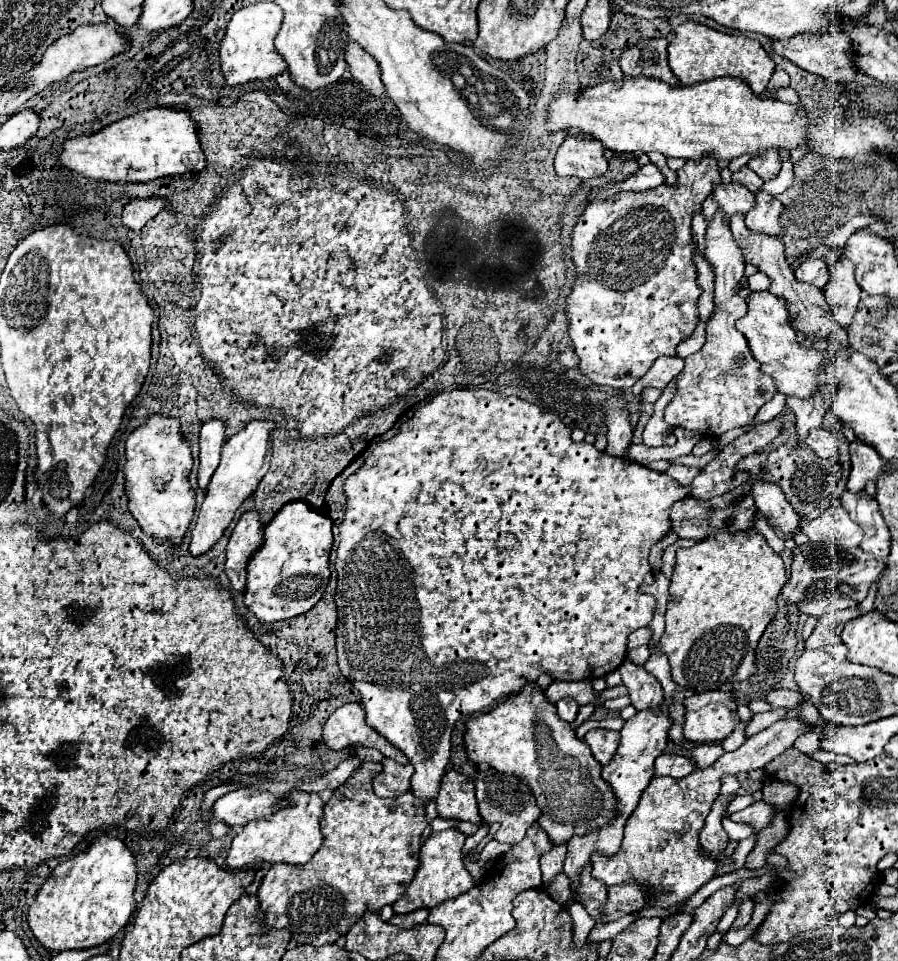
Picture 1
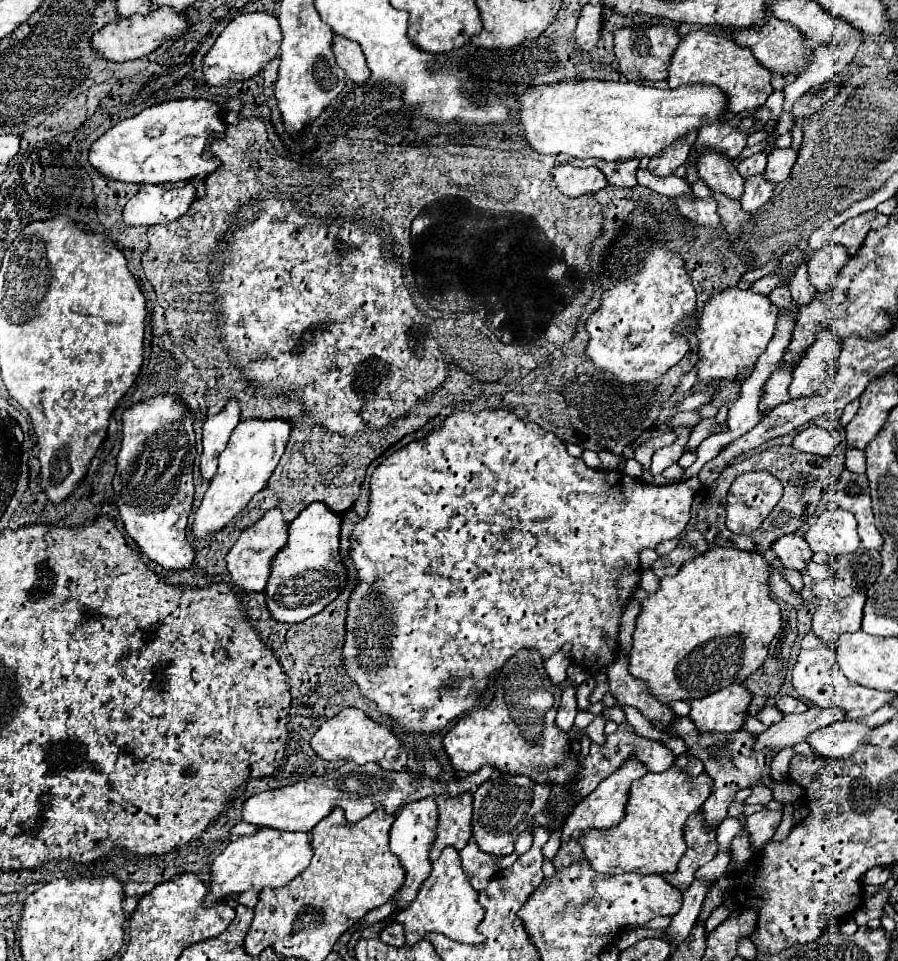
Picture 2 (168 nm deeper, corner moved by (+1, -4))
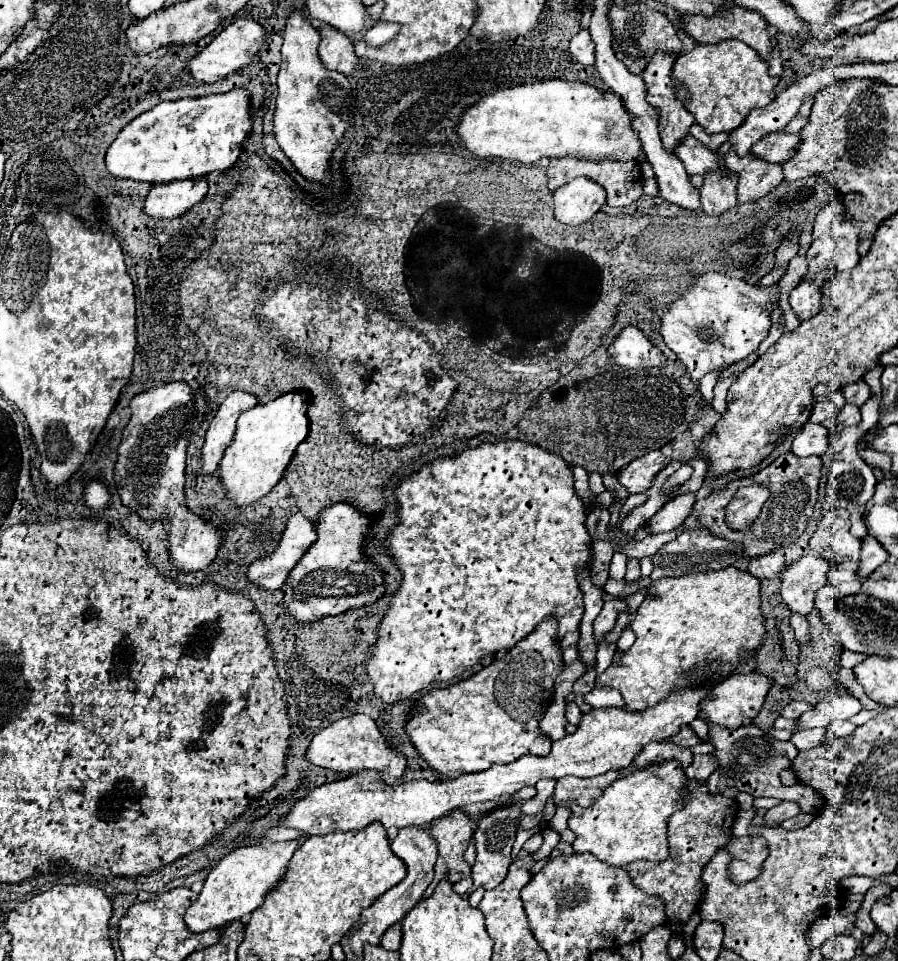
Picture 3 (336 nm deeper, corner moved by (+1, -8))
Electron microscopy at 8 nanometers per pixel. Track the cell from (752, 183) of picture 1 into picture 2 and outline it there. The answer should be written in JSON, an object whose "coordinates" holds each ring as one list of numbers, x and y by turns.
{"coordinates":[[762,150,750,158,744,158,740,164,738,164,738,172,742,178,748,178,748,176,754,176,754,174,762,174,764,168,766,168,766,158,768,158,768,152]]}

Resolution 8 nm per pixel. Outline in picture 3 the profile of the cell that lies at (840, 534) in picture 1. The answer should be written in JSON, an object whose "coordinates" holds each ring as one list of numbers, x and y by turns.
{"coordinates":[[834,508,818,524,810,538,810,548,814,554,828,562,856,562,860,558,862,540,850,534,848,510]]}

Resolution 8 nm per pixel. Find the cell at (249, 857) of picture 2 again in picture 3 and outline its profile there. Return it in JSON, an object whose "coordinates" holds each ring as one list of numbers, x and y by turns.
{"coordinates":[[300,840,286,842,258,842,252,846,240,846,216,864,198,896,198,900,186,912,186,926,192,932,204,932,208,928,224,928,232,920,240,920,264,904,266,896,284,880,288,862,298,850]]}

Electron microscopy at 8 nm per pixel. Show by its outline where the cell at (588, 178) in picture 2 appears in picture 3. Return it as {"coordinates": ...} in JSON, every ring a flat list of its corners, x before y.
{"coordinates":[[580,176,554,190,554,216,564,224,582,224,606,202,606,190,594,180]]}

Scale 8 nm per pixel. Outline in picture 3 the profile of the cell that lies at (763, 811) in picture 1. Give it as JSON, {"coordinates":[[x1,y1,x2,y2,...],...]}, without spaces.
{"coordinates":[[782,802,780,806,776,806,776,808,772,808,772,810,766,812,766,816,764,816,764,824,766,824,766,826,782,824,784,820,796,816,798,812,800,812,800,806,796,806,794,802]]}

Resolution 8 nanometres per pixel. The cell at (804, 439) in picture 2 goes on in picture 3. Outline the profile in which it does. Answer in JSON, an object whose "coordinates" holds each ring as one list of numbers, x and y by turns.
{"coordinates":[[806,422,802,432,792,442,796,456,824,456,828,450,828,432,822,424]]}

